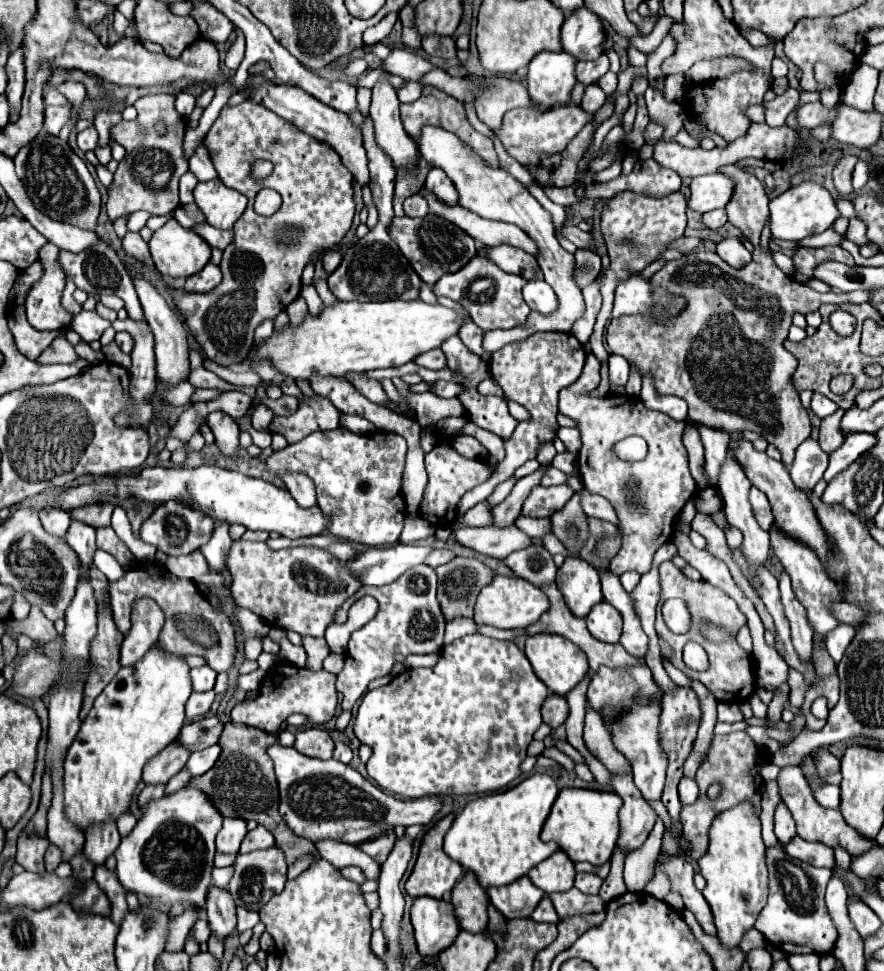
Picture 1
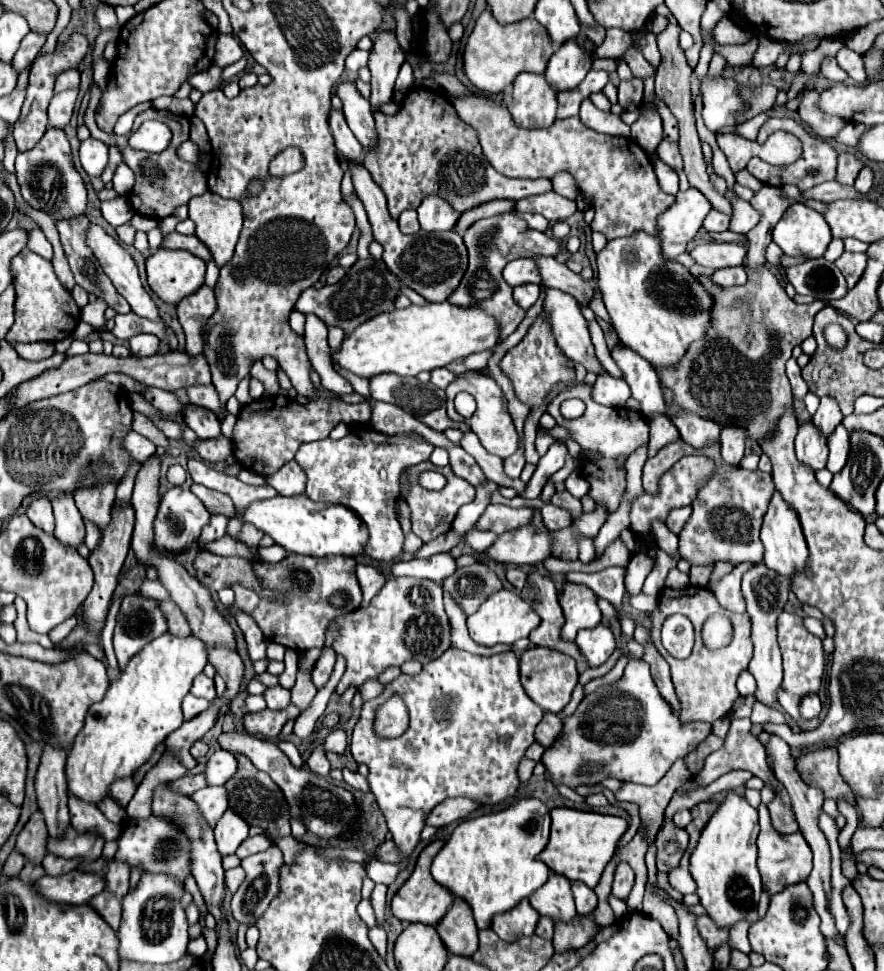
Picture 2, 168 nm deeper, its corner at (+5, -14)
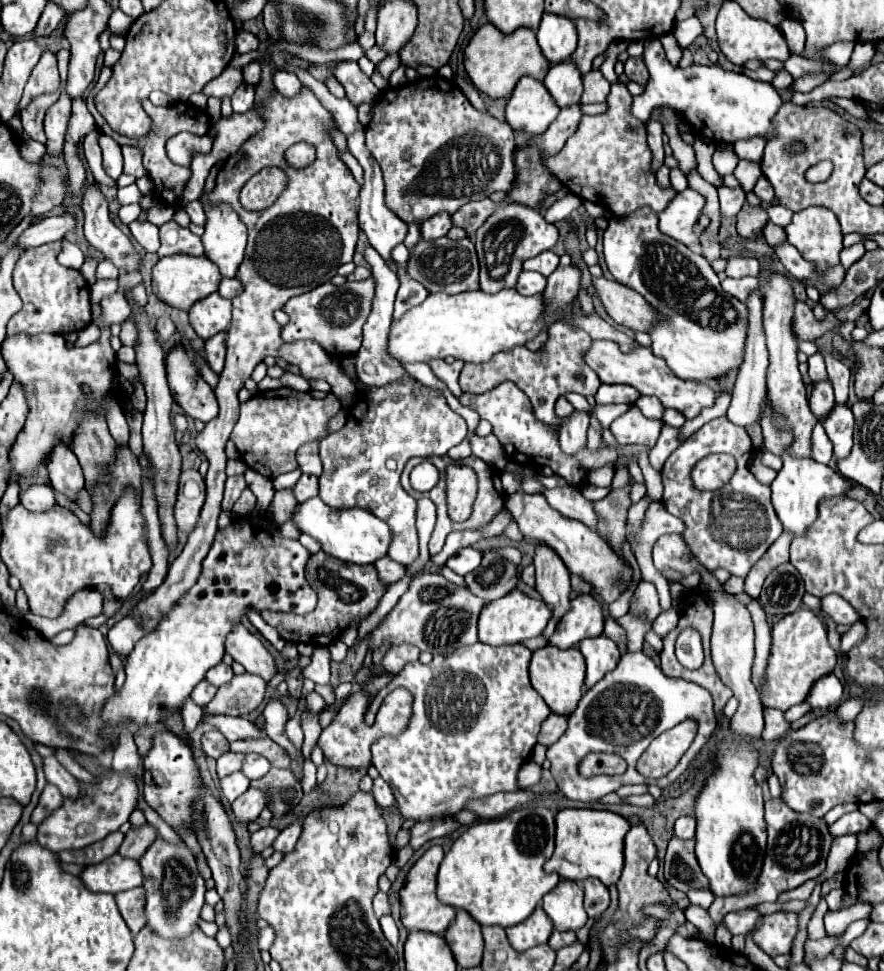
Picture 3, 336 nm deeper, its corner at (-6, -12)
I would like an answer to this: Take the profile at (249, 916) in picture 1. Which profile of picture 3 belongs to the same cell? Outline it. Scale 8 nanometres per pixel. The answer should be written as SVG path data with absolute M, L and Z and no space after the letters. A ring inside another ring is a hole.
M271 926L263 928L259 932L259 950L269 950L271 944L273 944L273 940L275 940L275 930Z

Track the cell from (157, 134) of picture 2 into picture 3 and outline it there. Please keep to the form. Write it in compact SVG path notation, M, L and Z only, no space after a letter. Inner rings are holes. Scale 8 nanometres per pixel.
M123 146L123 158L125 158L125 174L131 174L135 178L141 178L145 174L145 168L141 164L141 152L133 146Z

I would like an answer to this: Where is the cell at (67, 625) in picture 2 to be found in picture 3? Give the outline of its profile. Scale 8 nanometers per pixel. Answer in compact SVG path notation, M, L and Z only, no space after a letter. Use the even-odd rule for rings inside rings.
M87 588L83 592L77 592L67 600L67 608L63 608L61 616L57 618L41 618L35 614L25 614L25 620L33 624L33 628L39 628L41 634L53 638L61 630L75 628L81 622L85 622L91 616L99 616L103 610L103 594L95 588Z

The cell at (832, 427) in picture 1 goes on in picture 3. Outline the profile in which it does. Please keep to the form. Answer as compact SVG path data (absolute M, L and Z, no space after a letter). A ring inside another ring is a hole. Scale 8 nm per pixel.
M817 346L817 352L823 354L829 380L831 380L831 384L833 384L833 388L835 388L835 400L841 402L841 404L845 404L845 402L847 402L847 394L849 394L851 370L849 370L841 360L837 360L829 350Z

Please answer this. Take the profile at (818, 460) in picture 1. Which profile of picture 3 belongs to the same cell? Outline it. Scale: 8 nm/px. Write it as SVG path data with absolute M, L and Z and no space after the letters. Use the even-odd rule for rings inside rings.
M825 378L825 380L813 384L813 392L811 392L809 404L811 404L813 414L815 414L819 420L833 408L835 396L833 396L833 386L831 386L829 378Z

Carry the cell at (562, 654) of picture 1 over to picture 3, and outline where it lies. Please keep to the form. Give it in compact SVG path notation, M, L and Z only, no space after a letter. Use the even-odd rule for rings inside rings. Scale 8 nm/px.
M547 644L545 648L539 648L533 652L533 658L529 664L529 676L531 676L533 688L545 700L545 704L551 708L551 712L569 716L577 708L577 702L583 696L583 680L585 680L583 654L577 648L559 650L555 646Z

